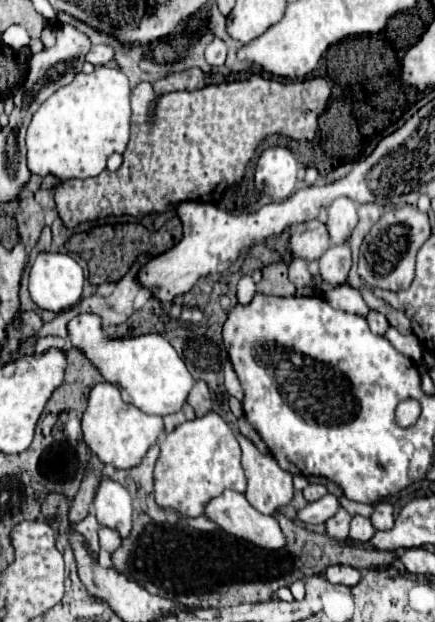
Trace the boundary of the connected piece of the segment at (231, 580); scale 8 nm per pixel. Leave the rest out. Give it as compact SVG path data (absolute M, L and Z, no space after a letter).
M277 512L277 518L281 518L285 546L271 552L223 532L201 532L185 522L159 524L147 514L137 514L133 518L131 534L113 552L113 564L121 574L135 580L151 594L165 596L167 592L167 600L193 606L195 598L201 598L207 606L231 606L241 602L265 602L273 598L277 588L289 586L311 574L321 574L331 564L347 564L357 570L367 570L385 568L395 558L395 552L337 544L329 536L297 526L283 512Z

